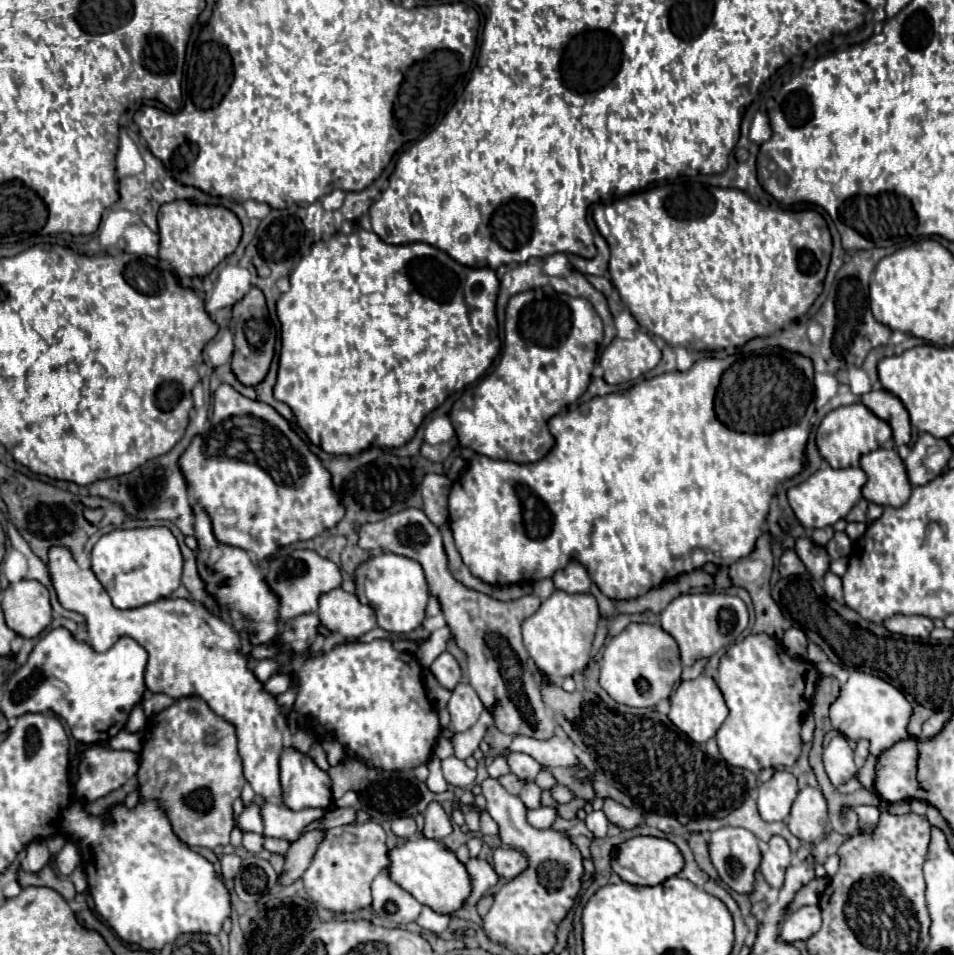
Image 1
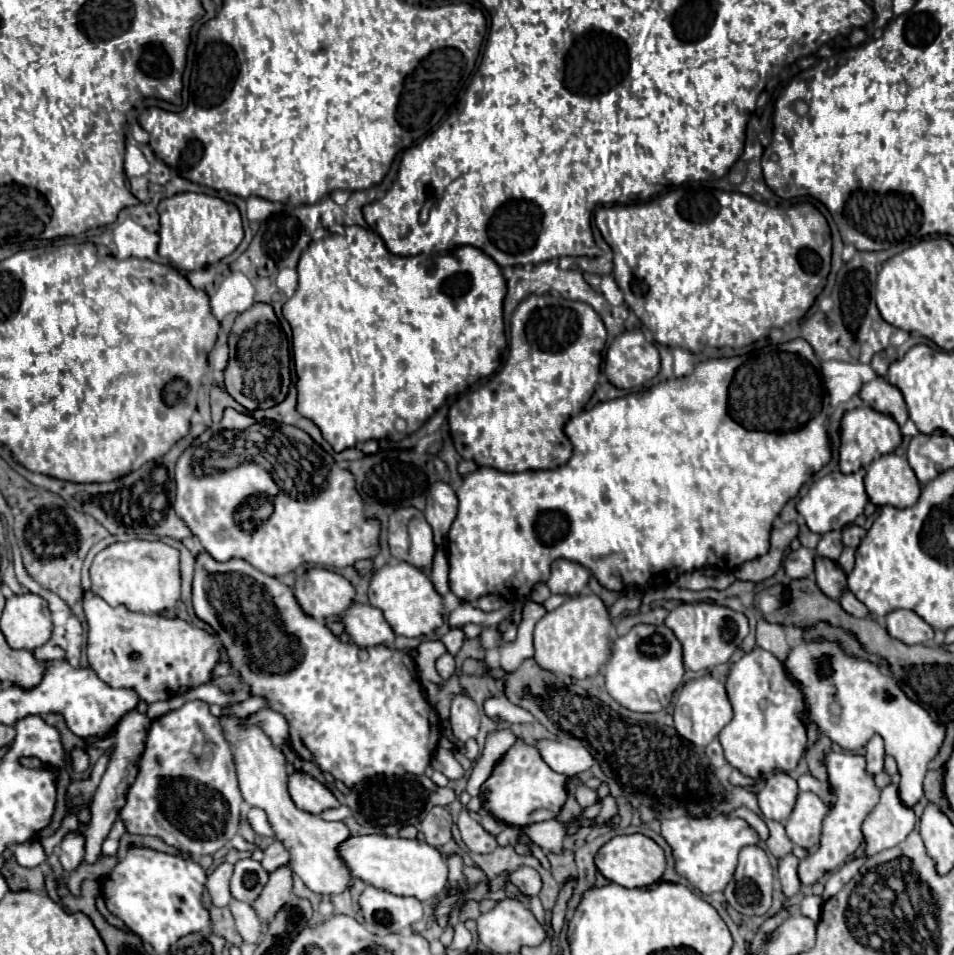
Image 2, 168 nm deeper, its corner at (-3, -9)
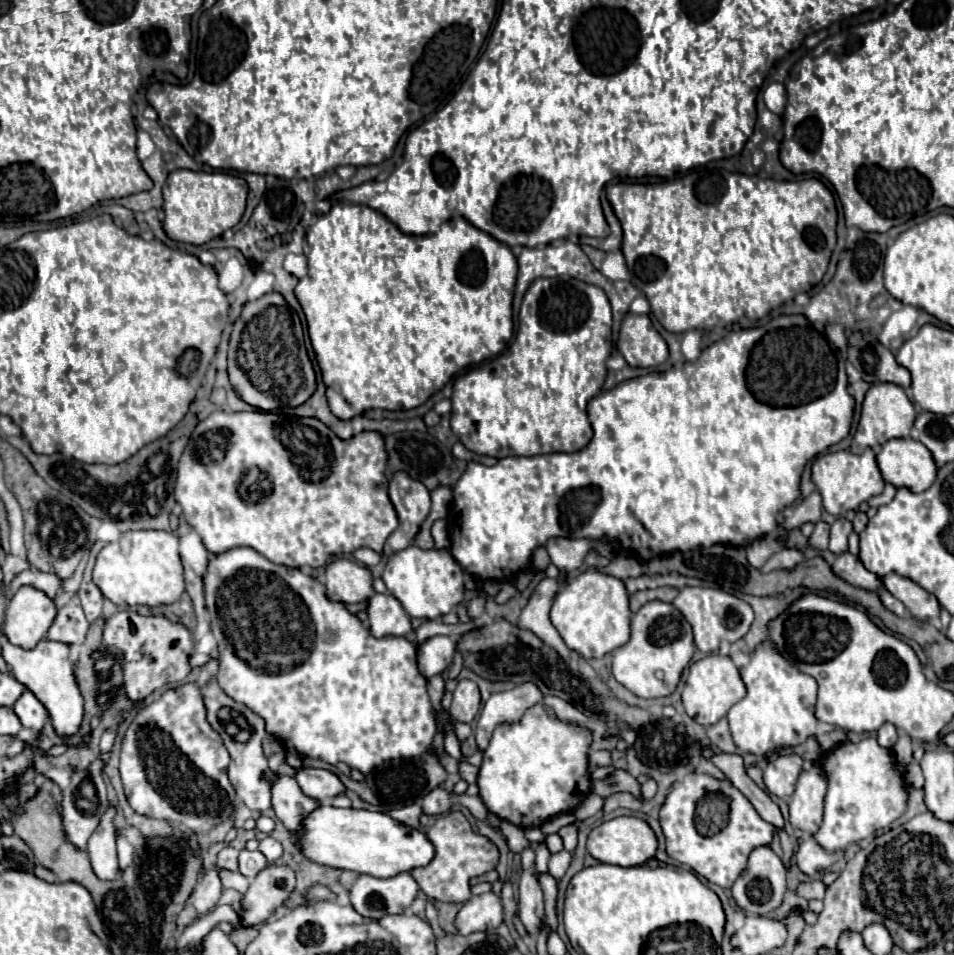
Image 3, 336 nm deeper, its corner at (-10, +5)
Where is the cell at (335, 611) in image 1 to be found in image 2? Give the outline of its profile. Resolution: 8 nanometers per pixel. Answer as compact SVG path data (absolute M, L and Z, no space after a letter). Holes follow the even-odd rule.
M353 604L343 614L345 632L351 636L351 640L361 648L371 646L393 646L395 632L385 620L383 612L371 604Z

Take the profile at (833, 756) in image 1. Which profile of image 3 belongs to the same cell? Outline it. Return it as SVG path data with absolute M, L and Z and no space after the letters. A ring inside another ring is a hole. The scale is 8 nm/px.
M876 738L842 742L826 754L824 772L828 780L824 822L814 834L814 840L826 852L846 850L850 844L872 836L880 828L886 828L906 810L908 790L902 780L902 768L894 762L892 752L882 748Z

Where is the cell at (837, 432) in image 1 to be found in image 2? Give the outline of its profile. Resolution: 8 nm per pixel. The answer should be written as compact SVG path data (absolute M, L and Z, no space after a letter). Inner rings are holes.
M861 406L851 412L847 412L841 420L841 450L839 450L839 466L843 474L851 474L859 468L867 468L877 456L895 452L895 448L901 444L903 436L899 430L899 424L893 416L873 410L871 406Z

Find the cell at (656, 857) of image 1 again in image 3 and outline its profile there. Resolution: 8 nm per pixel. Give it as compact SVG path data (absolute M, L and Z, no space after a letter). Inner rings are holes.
M620 816L620 818L608 820L608 822L596 826L590 832L586 846L588 846L588 852L604 864L618 864L618 866L632 868L632 866L642 866L644 862L648 862L656 856L658 838L644 820L634 818L634 816Z

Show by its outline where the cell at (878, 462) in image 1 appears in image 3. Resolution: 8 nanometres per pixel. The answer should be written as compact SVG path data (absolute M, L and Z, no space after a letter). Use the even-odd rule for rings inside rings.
M910 438L888 440L882 446L876 460L878 460L878 468L882 472L884 482L896 488L910 488L910 492L924 492L936 480L936 464L930 456L930 450L918 440L910 440Z

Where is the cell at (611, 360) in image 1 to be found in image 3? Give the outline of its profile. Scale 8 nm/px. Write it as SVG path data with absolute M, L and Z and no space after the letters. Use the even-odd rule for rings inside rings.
M626 314L616 346L632 368L658 366L668 358L668 346L646 314Z

